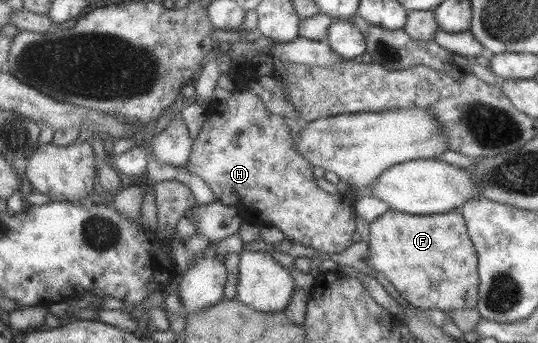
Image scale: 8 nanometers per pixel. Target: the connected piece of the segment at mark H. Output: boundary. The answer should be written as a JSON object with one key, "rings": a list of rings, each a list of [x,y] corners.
{"rings":[[[238,62],[237,74],[233,75],[238,82],[231,91],[232,95],[226,100],[213,100],[207,105],[204,125],[193,140],[191,153],[183,168],[201,178],[210,187],[216,201],[233,206],[244,223],[255,227],[270,224],[280,230],[286,239],[299,242],[303,247],[328,253],[330,256],[340,254],[350,246],[355,232],[353,205],[344,194],[330,194],[318,188],[317,180],[311,173],[312,166],[296,154],[283,118],[266,110],[261,100],[250,92],[249,82],[254,75],[253,63]]]}

